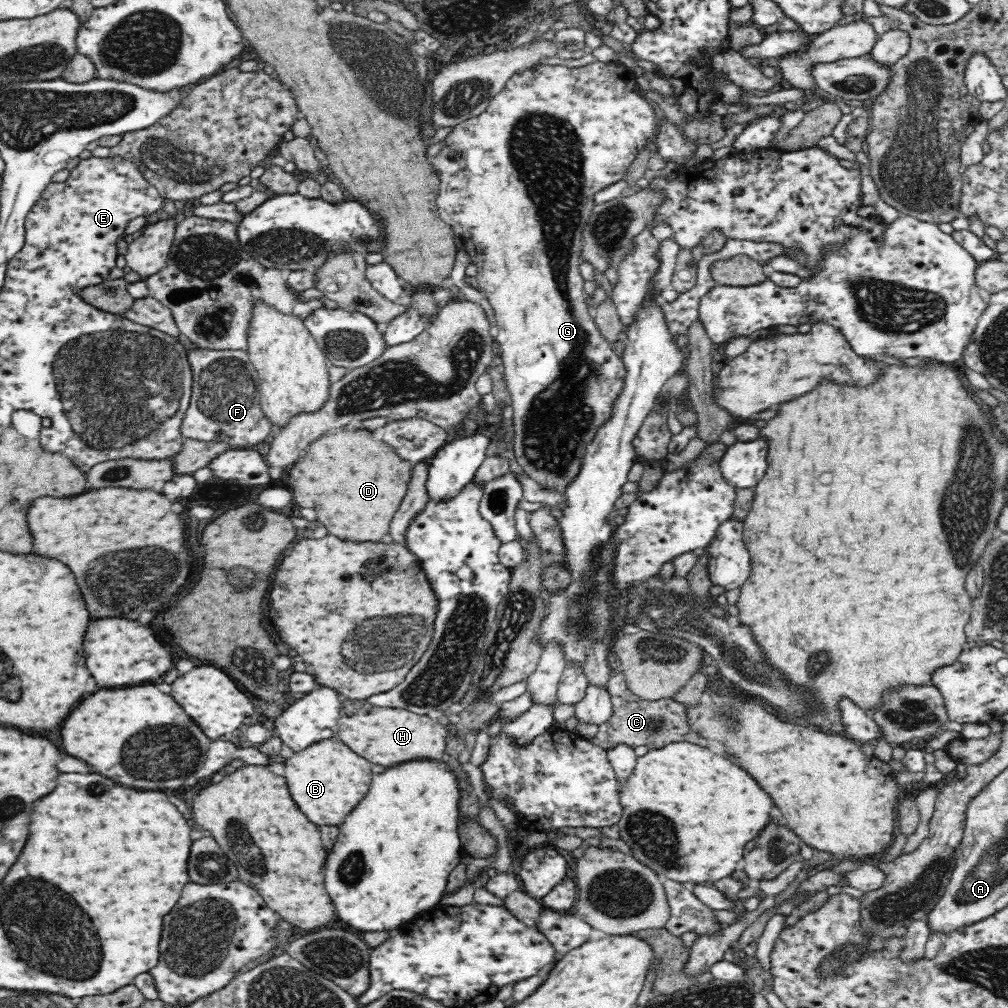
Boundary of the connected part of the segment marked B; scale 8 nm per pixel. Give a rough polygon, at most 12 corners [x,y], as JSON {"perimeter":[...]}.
{"perimeter":[[337,736],[286,759],[294,802],[338,826],[372,766]]}

